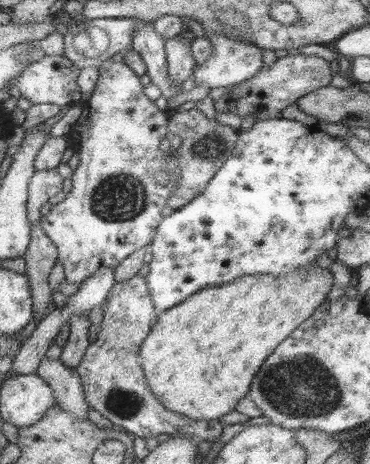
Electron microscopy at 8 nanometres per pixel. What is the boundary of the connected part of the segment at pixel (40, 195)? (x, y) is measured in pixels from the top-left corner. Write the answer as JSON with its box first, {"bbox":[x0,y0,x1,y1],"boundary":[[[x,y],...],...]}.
{"bbox":[27,168,64,226],"boundary":[[[57,168],[35,171],[29,182],[27,198],[27,215],[31,220],[31,226],[38,223],[41,218],[38,213],[40,206],[62,191],[63,180],[64,178],[58,173]]]}

